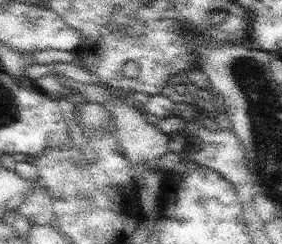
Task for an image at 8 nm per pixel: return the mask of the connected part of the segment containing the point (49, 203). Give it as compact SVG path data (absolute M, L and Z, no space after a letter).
M35 186L33 192L22 201L18 210L31 225L44 226L55 219L54 199L45 186Z

